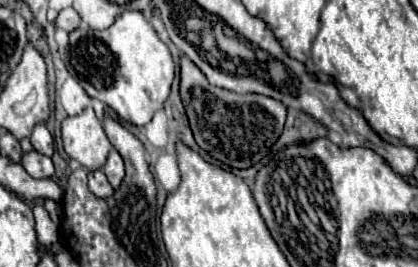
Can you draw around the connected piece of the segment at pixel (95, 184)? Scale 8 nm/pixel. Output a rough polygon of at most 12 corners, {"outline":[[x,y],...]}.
{"outline":[[101,169],[89,173],[93,195],[107,199],[113,187]]}

